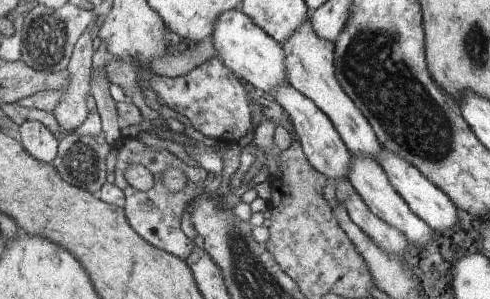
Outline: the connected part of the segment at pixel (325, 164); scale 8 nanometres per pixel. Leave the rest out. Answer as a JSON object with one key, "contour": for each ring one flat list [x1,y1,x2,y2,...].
{"contour":[[289,82,280,85,274,91,270,91,270,94,282,105,286,113,290,116,303,152,306,154,310,165,316,171,323,173,329,182,334,182,336,179,347,179,352,154,346,145,344,145,344,141,340,139,335,125,318,109,318,105,312,99,308,99,308,97,302,95,298,89,294,89]]}

